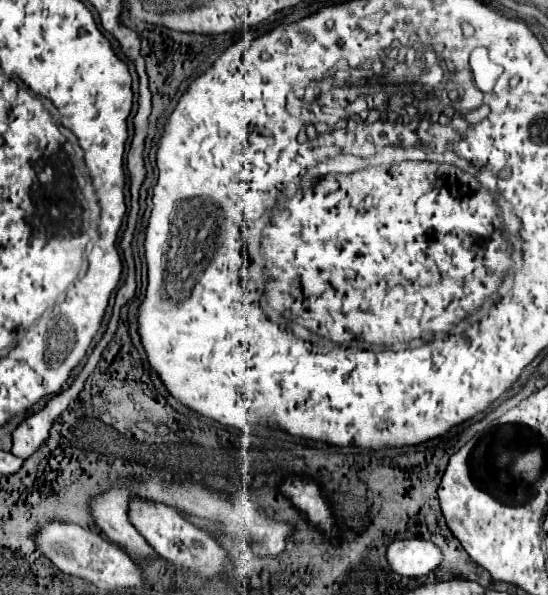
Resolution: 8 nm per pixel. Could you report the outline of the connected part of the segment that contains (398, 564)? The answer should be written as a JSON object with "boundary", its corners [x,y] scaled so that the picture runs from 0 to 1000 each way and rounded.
{"boundary":[[[745,906],[719,909],[708,919],[708,946],[715,960],[737,970],[770,970],[796,960],[810,943],[807,923],[788,909]]]}

